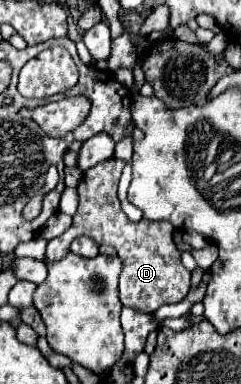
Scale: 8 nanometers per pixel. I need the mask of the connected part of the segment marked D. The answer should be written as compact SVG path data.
M109 158L107 162L99 162L97 166L93 166L91 170L85 172L85 176L79 184L79 210L73 216L73 224L69 230L65 230L61 236L53 238L47 244L45 258L47 258L47 262L57 262L59 258L65 258L69 254L69 242L73 238L79 238L79 236L89 236L97 244L113 246L117 250L119 258L123 260L123 272L119 276L119 294L121 294L123 306L129 306L129 308L135 308L139 312L149 314L163 304L177 304L187 296L187 292L189 292L189 270L181 264L179 250L173 242L173 226L169 222L151 222L151 220L131 222L125 216L125 212L121 210L121 202L117 198L117 184L119 184L119 178L121 178L125 164L127 164L125 160Z

